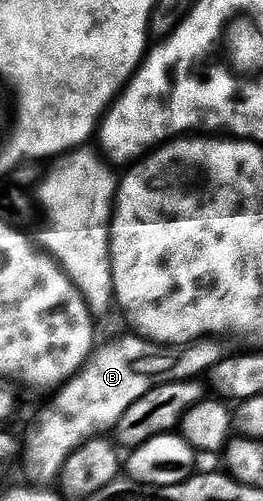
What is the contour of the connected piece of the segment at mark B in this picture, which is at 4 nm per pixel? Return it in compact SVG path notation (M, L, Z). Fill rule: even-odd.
M140 336L133 338L121 338L118 342L109 342L106 346L98 345L89 356L84 369L74 378L69 379L64 386L60 387L52 395L53 398L37 414L37 423L30 428L23 438L23 462L29 469L29 474L33 478L53 478L56 479L65 466L67 459L77 451L85 442L92 442L116 427L117 422L147 392L151 392L155 385L155 380L161 382L188 382L206 375L215 364L223 357L223 350L220 350L218 343L213 340L202 340L194 342L191 346L182 346L176 352L163 352L162 347L156 342L150 342Z

